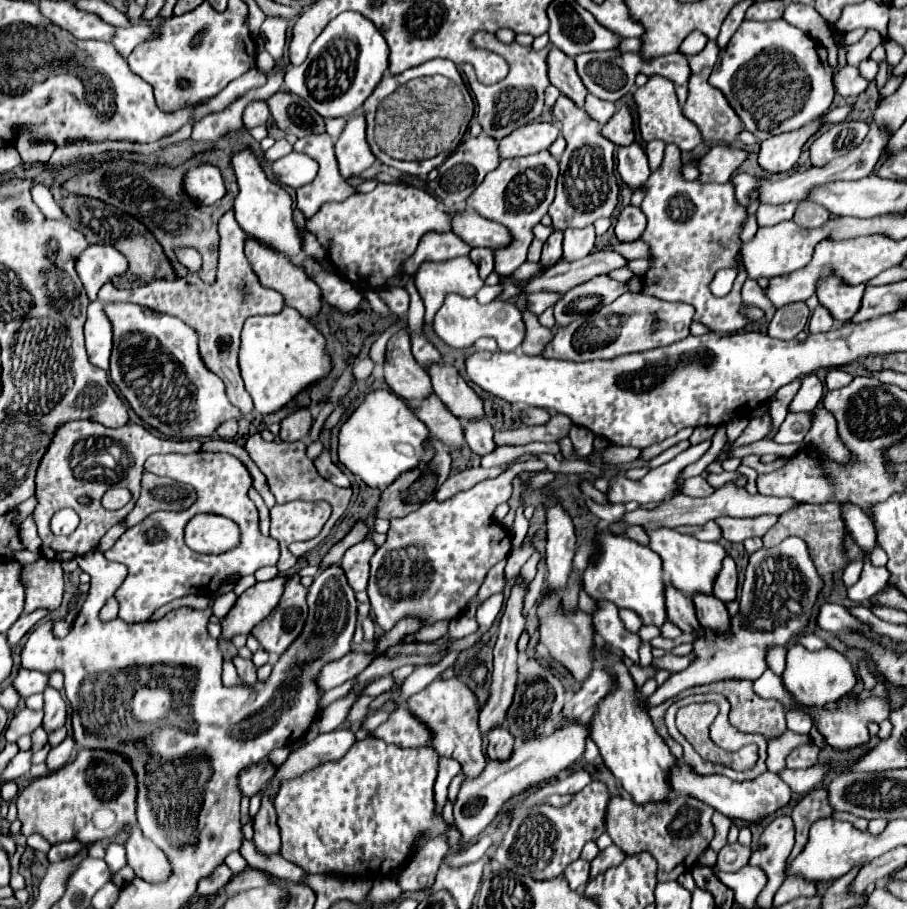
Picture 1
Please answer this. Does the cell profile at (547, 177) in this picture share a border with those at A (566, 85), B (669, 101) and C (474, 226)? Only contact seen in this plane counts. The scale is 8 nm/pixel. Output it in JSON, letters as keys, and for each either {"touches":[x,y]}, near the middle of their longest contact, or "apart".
{"A":"apart","B":"apart","C":{"touches":[495,222]}}

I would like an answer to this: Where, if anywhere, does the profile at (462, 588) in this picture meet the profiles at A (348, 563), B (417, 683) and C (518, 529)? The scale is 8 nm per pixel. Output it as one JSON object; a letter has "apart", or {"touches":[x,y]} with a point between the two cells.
{"A":{"touches":[370,568]},"B":"apart","C":{"touches":[511,539]}}

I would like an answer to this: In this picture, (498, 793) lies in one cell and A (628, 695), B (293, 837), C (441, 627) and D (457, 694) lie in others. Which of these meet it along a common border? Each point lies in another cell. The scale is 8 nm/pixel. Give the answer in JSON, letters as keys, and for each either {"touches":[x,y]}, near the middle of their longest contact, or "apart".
{"A":{"touches":[590,728]},"B":{"touches":[459,835]},"C":"apart","D":{"touches":[477,773]}}

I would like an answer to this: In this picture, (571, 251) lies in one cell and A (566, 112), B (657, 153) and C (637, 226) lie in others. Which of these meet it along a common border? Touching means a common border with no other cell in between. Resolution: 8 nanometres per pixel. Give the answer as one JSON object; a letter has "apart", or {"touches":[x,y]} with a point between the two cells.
{"A":{"touches":[578,227]},"B":"apart","C":"apart"}

